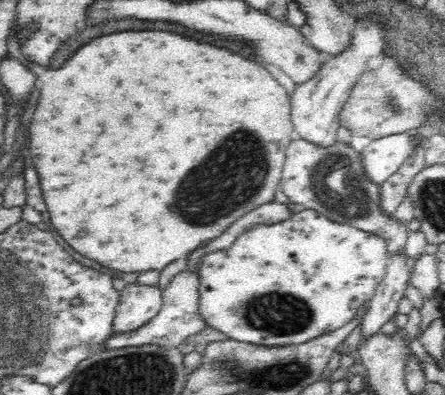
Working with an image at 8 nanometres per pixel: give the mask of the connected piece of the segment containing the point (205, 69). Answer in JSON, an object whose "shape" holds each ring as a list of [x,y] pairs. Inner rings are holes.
{"shape":[[[122,31],[122,33],[110,33],[110,35],[102,35],[92,39],[88,45],[80,47],[60,69],[56,71],[46,71],[40,75],[40,83],[38,83],[40,91],[38,91],[38,107],[34,113],[34,119],[30,123],[30,137],[28,137],[28,147],[32,153],[32,159],[38,167],[40,179],[42,179],[42,191],[46,197],[50,220],[55,226],[56,231],[60,231],[61,237],[68,241],[69,246],[74,250],[78,249],[78,253],[86,256],[90,260],[99,262],[100,264],[122,272],[142,272],[150,269],[162,270],[166,265],[173,260],[180,258],[183,255],[193,252],[201,242],[211,240],[219,236],[224,229],[230,226],[234,219],[240,219],[240,215],[244,216],[248,212],[258,208],[275,199],[275,193],[281,184],[281,174],[285,165],[287,149],[290,142],[296,138],[296,131],[293,127],[291,114],[291,97],[288,95],[286,87],[272,75],[272,71],[268,71],[268,67],[262,63],[262,59],[245,53],[244,51],[236,51],[231,46],[220,46],[219,43],[204,42],[203,40],[192,39],[180,33],[172,33],[172,31]],[[194,173],[194,183],[186,183],[182,185],[190,175]]]}

